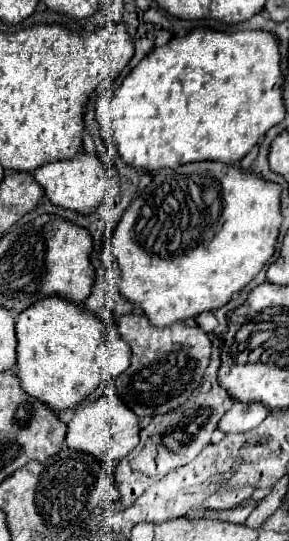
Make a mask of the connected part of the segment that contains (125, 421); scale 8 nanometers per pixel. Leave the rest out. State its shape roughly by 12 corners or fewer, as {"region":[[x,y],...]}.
{"region":[[118,398],[76,408],[64,444],[112,470],[140,442]]}

